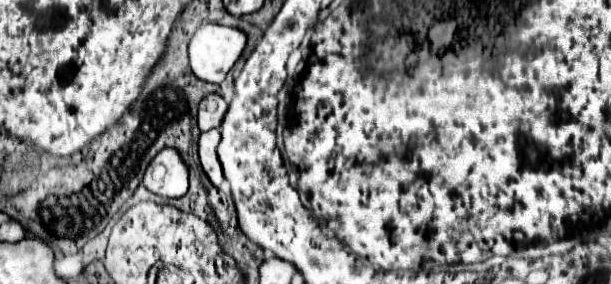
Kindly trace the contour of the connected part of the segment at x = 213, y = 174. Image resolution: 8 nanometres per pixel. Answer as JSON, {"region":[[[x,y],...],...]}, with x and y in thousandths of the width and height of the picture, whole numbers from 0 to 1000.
{"region":[[[339,458],[339,465],[329,465],[326,472],[326,563],[329,563],[329,585],[336,599],[336,613],[342,620],[342,634],[358,662],[362,641],[365,641],[365,599],[362,599],[362,577],[358,577],[358,556],[355,556],[355,507],[362,493],[362,472],[358,458]]]}

